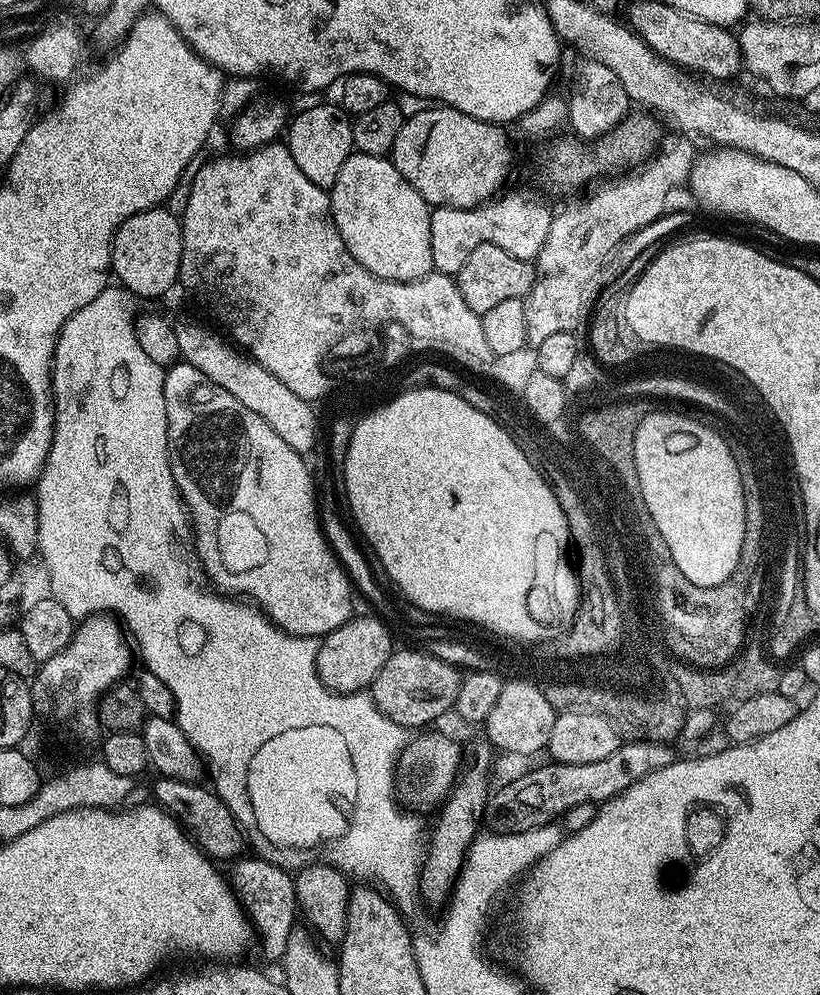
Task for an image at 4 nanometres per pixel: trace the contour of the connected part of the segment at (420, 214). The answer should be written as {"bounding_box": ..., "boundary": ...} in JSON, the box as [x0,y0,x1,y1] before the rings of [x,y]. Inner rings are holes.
{"bounding_box":[330,151,433,280],"boundary":[[[353,151],[330,190],[332,220],[359,264],[380,280],[417,280],[433,271],[430,205],[402,178],[391,159]]]}

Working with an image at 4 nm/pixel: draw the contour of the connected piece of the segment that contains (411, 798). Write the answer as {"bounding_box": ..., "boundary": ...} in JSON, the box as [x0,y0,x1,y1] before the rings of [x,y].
{"bounding_box":[396,730,462,810],"boundary":[[[424,730],[419,733],[417,738],[409,739],[404,748],[400,751],[400,759],[396,762],[396,794],[401,805],[407,806],[412,810],[420,810],[416,808],[432,808],[444,803],[448,799],[448,794],[452,787],[456,784],[456,778],[462,771],[462,748],[455,744],[448,736],[443,736],[440,732],[432,732],[436,730]]]}

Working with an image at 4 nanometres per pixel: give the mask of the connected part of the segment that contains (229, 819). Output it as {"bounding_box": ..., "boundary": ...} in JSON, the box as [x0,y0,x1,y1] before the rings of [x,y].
{"bounding_box":[152,778,246,862],"boundary":[[[160,778],[157,781],[152,788],[153,794],[156,795],[155,803],[169,812],[178,821],[180,827],[192,837],[193,842],[212,857],[213,861],[232,862],[245,851],[243,848],[246,848],[246,837],[240,830],[240,823],[236,821],[226,802],[222,802],[222,798],[216,795],[215,791],[207,787],[204,789],[203,783],[200,782],[167,778]]]}

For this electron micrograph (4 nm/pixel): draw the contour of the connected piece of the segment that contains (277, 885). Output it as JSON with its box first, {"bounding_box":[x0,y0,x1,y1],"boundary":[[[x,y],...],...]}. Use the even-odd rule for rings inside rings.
{"bounding_box":[230,855,297,962],"boundary":[[[245,855],[231,865],[230,883],[232,891],[236,893],[248,913],[249,921],[258,937],[258,944],[264,947],[264,952],[274,962],[279,961],[286,950],[287,939],[290,936],[297,914],[296,881],[293,873],[283,872],[279,863],[259,855]],[[260,859],[260,860],[259,860]],[[272,863],[272,864],[271,864]]]}

